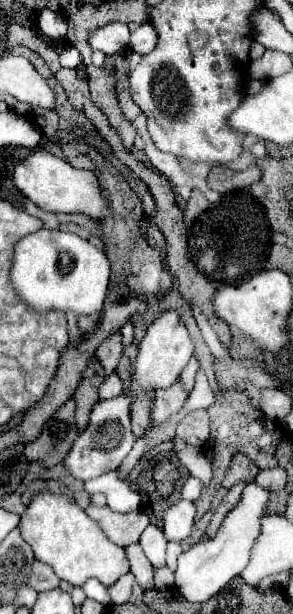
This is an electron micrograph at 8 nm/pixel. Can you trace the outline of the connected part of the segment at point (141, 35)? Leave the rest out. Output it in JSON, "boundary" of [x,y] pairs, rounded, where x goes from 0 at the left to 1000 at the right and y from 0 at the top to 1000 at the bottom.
{"boundary":[[[485,37],[444,60],[444,77],[478,86],[478,90],[505,90],[539,67],[539,54],[526,47],[519,37]]]}

